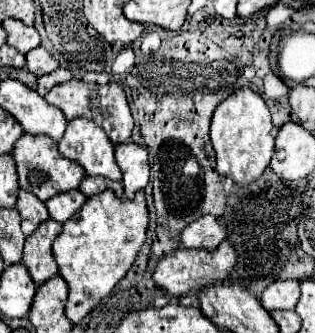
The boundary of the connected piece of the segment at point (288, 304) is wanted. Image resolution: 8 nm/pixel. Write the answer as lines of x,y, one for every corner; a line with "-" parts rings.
277,280
263,290
261,304
265,310
293,310
299,300
299,280

